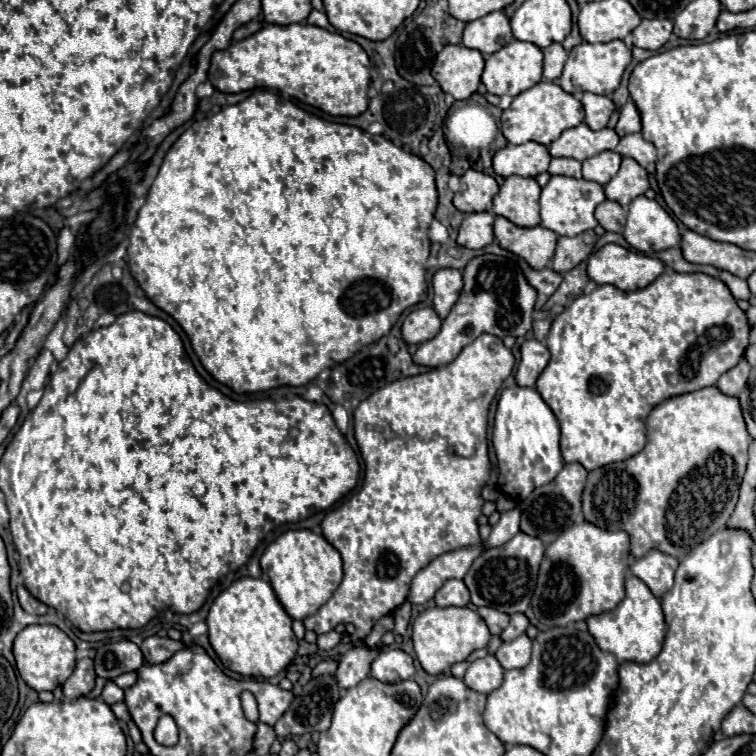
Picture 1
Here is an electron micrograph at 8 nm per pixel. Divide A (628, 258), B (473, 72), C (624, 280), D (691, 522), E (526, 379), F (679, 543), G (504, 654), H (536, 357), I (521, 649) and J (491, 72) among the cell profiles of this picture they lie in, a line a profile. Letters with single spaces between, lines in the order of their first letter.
A C
B
D F
E H
G I
J

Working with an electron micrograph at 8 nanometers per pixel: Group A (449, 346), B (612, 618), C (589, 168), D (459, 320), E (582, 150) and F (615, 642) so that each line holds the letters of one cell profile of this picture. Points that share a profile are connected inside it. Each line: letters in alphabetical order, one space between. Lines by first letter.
A D
B F
C
E

